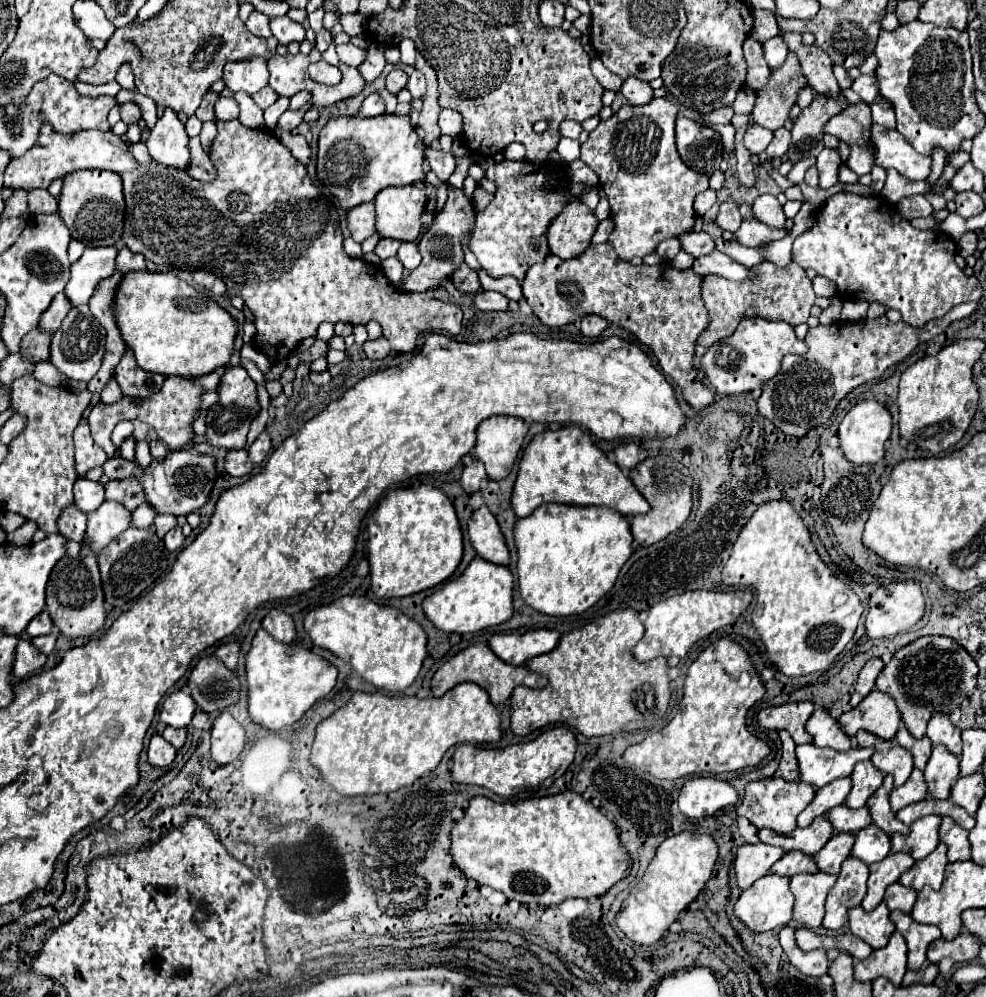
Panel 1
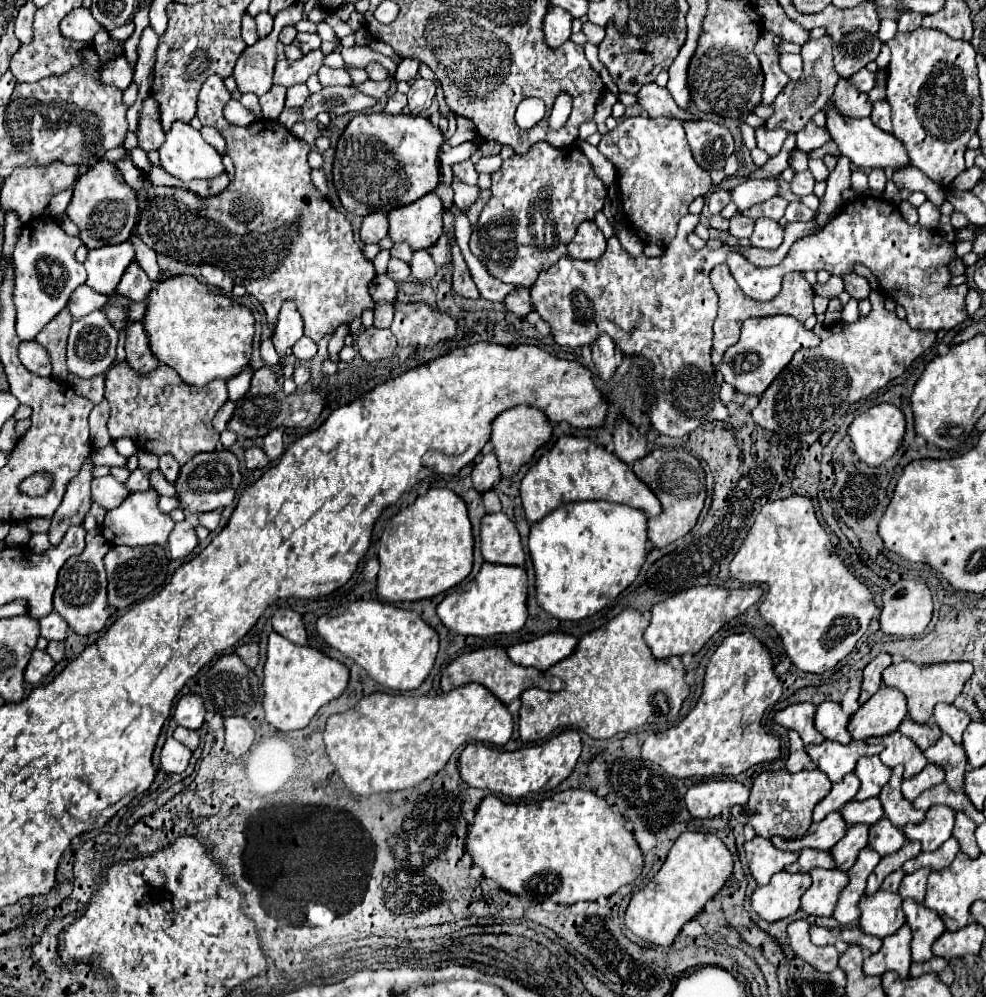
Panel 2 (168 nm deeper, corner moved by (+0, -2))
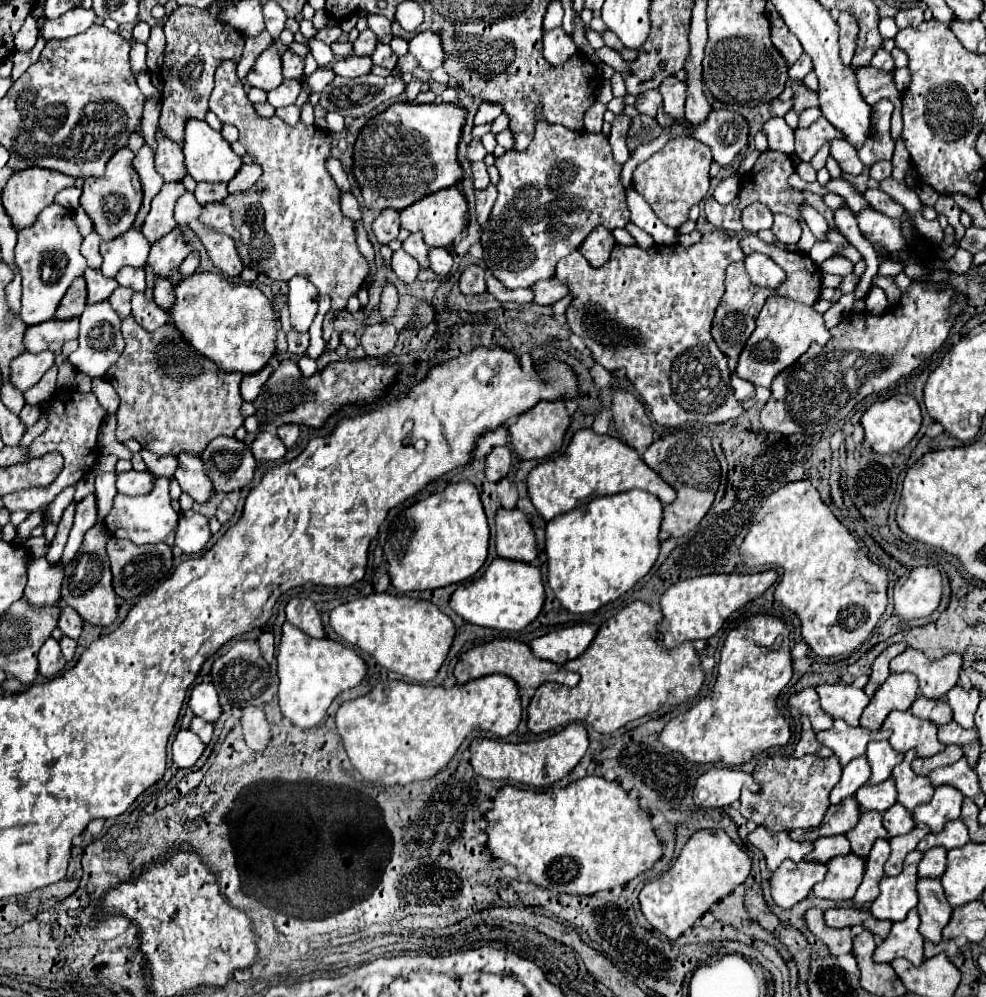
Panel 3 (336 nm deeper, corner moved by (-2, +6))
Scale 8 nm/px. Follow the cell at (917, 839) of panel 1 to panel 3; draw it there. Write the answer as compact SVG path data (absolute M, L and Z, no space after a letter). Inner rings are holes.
M951 786L935 788L935 794L931 802L917 806L913 810L913 818L917 824L927 824L933 834L941 832L943 826L951 820L957 820L961 816L961 802L963 794L959 794Z

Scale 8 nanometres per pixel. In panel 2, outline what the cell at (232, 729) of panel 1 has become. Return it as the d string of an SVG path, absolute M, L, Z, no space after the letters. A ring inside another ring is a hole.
M245 716L225 718L225 746L233 756L245 756L255 740L255 728Z

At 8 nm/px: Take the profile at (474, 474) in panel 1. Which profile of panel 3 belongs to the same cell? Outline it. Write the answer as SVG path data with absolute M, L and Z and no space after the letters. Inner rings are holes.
M507 446L493 448L493 452L485 458L485 478L489 482L499 482L507 476L511 466L511 450Z

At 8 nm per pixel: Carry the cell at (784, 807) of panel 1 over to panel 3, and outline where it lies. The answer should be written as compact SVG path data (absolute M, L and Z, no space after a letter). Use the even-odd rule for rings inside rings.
M769 756L759 760L753 772L755 782L761 786L757 794L741 794L741 814L747 820L761 824L767 832L783 832L795 828L815 828L823 820L829 808L829 792L841 780L841 764L835 756L803 756L803 758L779 758Z

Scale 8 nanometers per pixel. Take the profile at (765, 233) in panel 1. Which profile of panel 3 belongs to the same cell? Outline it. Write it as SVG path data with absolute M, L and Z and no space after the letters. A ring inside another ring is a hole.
M775 214L771 232L775 234L777 242L793 244L801 236L801 226L799 226L799 222L795 218L789 218L789 216L783 216L783 214Z

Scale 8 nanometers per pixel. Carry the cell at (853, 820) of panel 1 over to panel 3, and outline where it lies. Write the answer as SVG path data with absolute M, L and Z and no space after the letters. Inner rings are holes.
M891 778L877 786L865 784L855 794L855 800L859 802L861 810L875 810L875 812L885 812L895 802L895 798L897 798L897 790Z

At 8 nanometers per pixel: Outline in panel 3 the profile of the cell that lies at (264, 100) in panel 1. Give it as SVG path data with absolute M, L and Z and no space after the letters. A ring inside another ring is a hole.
M283 80L281 86L273 88L271 92L267 92L267 102L273 108L281 108L281 106L289 106L297 100L297 94L301 92L301 84L299 80Z

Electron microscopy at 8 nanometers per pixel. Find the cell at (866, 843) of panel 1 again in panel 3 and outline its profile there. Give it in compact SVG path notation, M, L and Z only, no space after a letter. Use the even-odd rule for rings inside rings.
M895 802L885 814L883 814L883 826L889 832L889 836L903 836L915 828L915 820L911 818L909 810L903 810L899 802Z

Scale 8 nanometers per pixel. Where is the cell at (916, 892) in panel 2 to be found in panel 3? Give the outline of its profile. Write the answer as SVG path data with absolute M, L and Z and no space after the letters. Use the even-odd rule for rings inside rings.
M941 846L927 850L923 854L923 860L919 862L917 876L919 878L941 878L943 870L945 870L945 856L947 856L947 852Z

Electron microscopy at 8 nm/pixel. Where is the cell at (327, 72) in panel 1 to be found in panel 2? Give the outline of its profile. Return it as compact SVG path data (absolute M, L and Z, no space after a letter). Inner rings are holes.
M327 66L319 70L319 80L323 86L351 86L353 84L347 70L333 70Z

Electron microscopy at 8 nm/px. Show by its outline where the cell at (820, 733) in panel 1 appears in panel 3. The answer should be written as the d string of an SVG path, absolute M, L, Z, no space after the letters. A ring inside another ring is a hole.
M823 684L817 688L821 708L835 720L841 718L849 726L859 726L859 716L869 704L869 698L861 688L843 684Z

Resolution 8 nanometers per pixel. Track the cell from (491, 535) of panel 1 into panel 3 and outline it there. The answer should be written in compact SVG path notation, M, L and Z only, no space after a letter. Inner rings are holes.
M499 508L495 516L495 544L501 558L533 562L537 558L535 534L527 522L527 516L517 508Z

